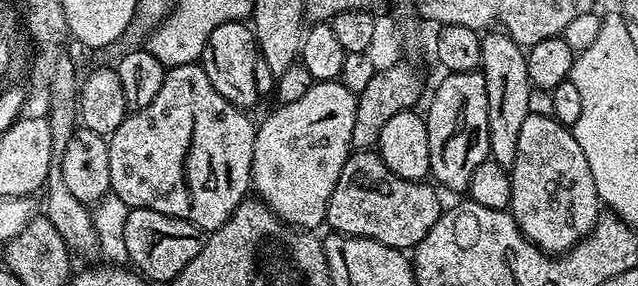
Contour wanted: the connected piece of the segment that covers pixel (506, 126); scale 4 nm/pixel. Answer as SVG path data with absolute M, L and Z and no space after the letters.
M488 31L480 38L482 55L479 72L486 79L486 123L490 131L489 158L502 168L511 170L514 151L518 151L518 134L522 123L533 112L534 86L528 74L528 58L525 50L503 31Z

